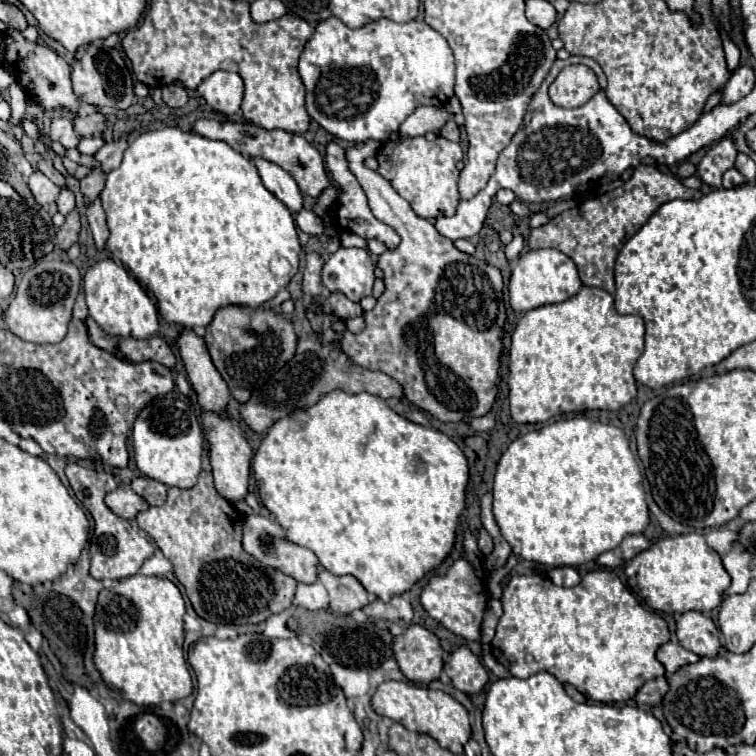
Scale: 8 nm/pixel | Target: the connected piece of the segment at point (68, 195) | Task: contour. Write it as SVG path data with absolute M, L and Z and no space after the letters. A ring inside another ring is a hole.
M62 189L60 195L58 195L56 205L58 205L58 213L68 215L68 213L74 209L74 205L76 205L76 201L74 201L74 193L72 193L70 189Z

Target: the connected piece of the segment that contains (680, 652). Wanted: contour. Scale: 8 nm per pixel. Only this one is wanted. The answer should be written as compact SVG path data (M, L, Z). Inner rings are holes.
M672 641L664 643L664 645L658 649L656 657L658 657L658 661L666 667L668 673L674 673L676 669L680 669L680 667L684 667L684 665L690 665L690 663L696 663L696 661L700 659L696 653L686 651L680 643L672 643Z

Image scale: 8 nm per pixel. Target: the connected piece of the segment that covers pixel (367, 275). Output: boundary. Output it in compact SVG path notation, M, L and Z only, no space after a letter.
M344 249L328 257L322 269L322 283L330 293L344 293L348 299L360 303L360 299L372 293L374 263L366 249Z

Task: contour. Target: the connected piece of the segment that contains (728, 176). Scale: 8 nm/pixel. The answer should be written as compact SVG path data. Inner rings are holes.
M728 169L726 173L724 173L724 177L722 177L722 185L724 187L736 187L736 185L742 185L746 179L742 177L742 173L738 171L738 169Z

